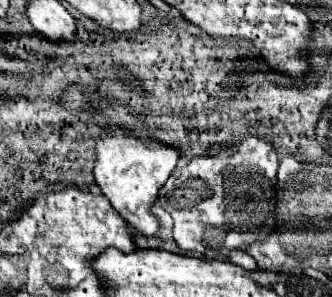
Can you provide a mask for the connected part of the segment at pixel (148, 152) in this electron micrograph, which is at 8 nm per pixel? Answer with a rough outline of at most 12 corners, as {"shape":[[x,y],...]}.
{"shape":[[122,131],[96,145],[94,177],[138,233],[178,151]]}

